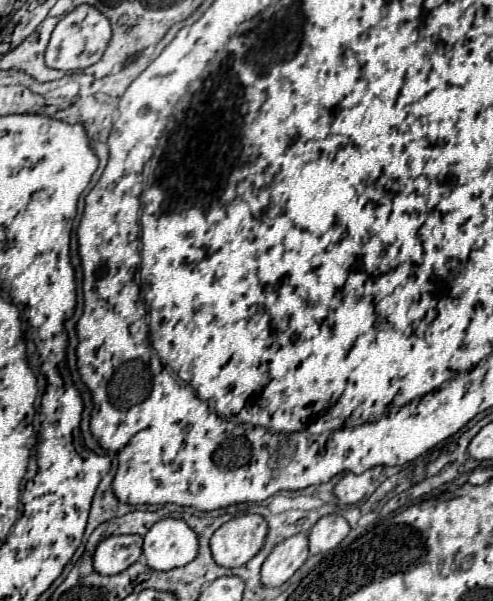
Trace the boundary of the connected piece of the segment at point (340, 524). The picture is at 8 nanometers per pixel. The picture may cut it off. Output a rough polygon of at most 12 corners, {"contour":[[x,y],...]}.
{"contour":[[340,514],[320,518],[310,530],[310,554],[338,546],[350,532]]}

